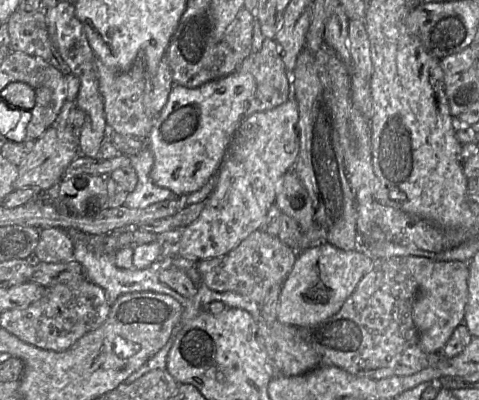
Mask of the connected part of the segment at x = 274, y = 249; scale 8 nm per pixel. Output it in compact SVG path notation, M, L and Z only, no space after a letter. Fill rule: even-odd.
M259 229L224 256L198 261L197 269L202 283L211 290L235 292L261 305L274 285L283 284L298 253L283 243L278 236L271 236Z

